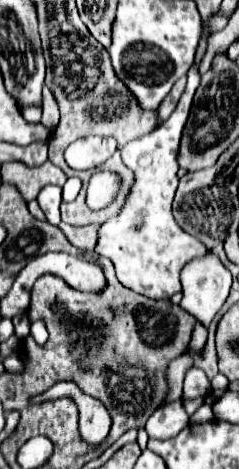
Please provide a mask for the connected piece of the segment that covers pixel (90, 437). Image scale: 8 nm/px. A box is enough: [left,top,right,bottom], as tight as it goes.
[30,381,112,445]

